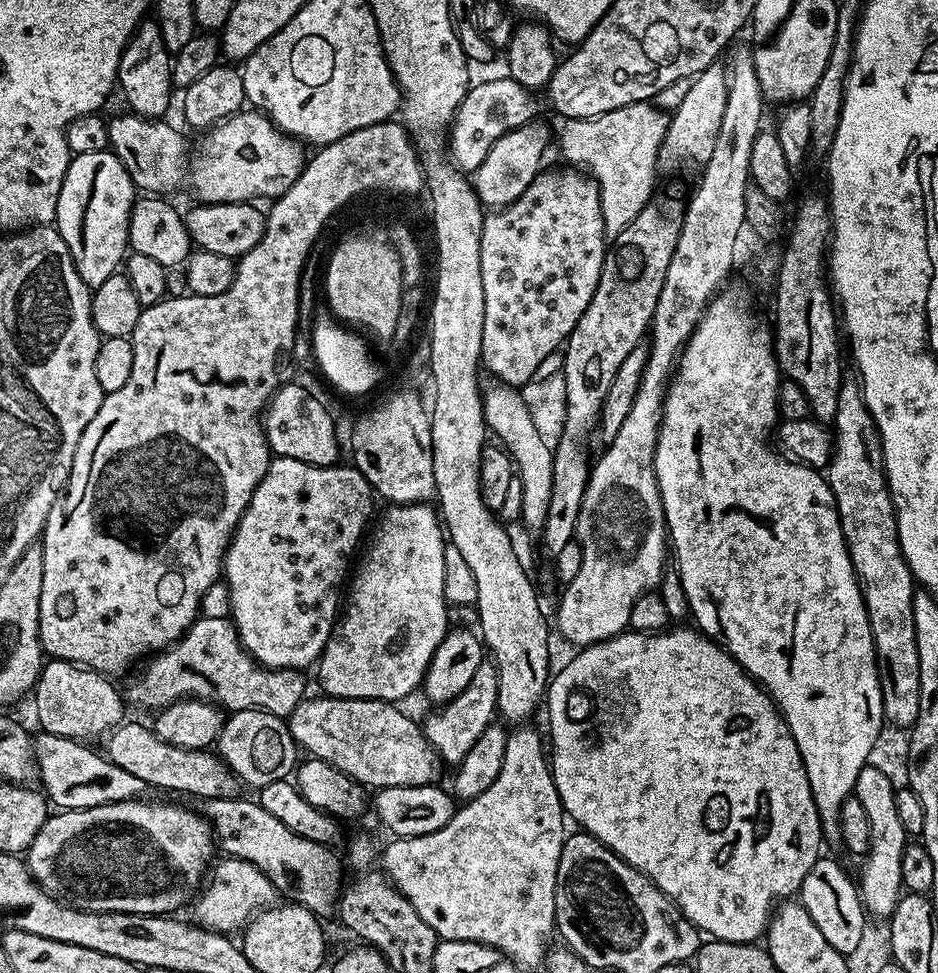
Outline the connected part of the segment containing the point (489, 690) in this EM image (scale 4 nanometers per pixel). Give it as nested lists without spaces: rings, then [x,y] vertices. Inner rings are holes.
[[[486,658],[478,666],[478,670],[474,670],[470,686],[466,686],[466,690],[462,690],[462,694],[458,694],[449,704],[436,710],[428,721],[423,721],[424,737],[432,743],[445,765],[458,766],[462,758],[466,758],[466,753],[469,752],[470,746],[474,746],[474,742],[478,742],[482,730],[486,730],[488,725],[493,723],[497,715],[497,702],[498,670],[491,659]]]

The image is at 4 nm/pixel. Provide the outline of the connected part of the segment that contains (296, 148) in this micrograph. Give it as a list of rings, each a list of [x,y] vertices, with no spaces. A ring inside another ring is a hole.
[[[241,110],[207,129],[190,152],[186,180],[201,204],[259,201],[259,196],[275,198],[295,182],[306,163],[305,145],[277,128],[259,110]]]

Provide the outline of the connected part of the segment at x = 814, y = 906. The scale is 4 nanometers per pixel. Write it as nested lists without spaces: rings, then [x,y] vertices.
[[[821,858],[810,866],[810,874],[802,882],[798,893],[798,902],[814,918],[814,926],[822,930],[822,935],[834,950],[851,954],[860,948],[864,940],[864,903],[860,900],[860,890],[855,879],[848,877],[848,872],[836,860]]]

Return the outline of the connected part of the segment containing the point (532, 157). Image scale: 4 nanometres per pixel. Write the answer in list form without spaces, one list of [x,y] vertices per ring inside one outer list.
[[[518,126],[510,133],[499,135],[489,148],[482,166],[476,169],[472,185],[481,203],[488,208],[504,207],[521,196],[526,186],[539,175],[542,165],[540,160],[544,154],[549,132],[544,128]]]

